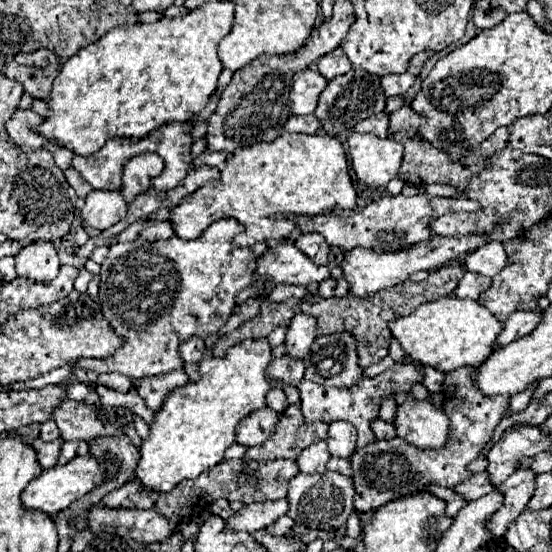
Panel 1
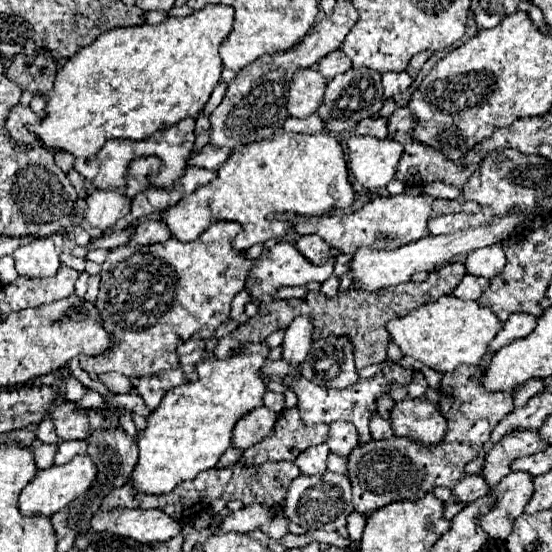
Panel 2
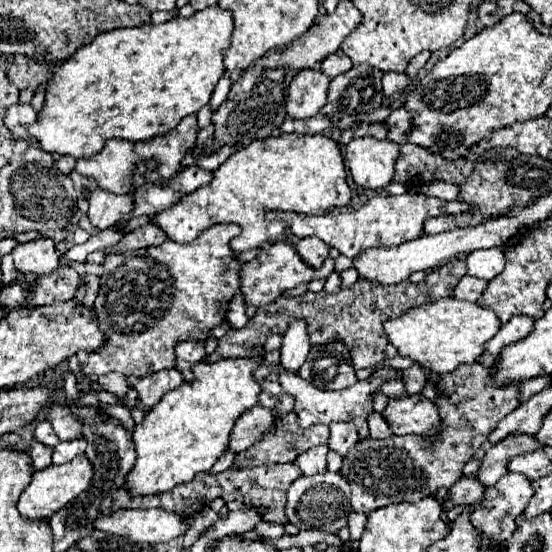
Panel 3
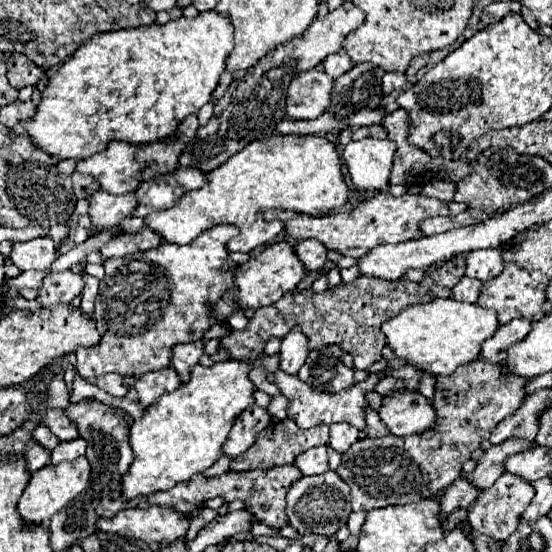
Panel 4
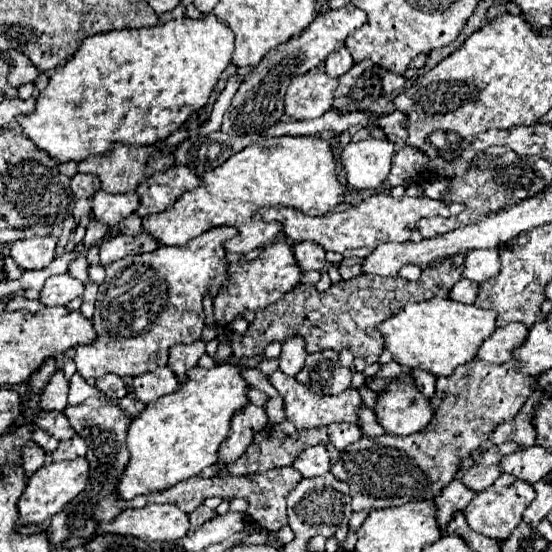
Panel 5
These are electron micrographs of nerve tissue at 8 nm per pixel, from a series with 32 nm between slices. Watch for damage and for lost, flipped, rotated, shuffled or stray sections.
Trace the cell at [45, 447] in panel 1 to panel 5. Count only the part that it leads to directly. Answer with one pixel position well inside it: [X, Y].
[33, 458]

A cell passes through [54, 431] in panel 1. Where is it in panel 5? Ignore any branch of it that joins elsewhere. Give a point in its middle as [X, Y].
[45, 441]

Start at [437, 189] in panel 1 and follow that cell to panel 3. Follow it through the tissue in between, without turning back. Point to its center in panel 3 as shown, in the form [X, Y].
[447, 192]

